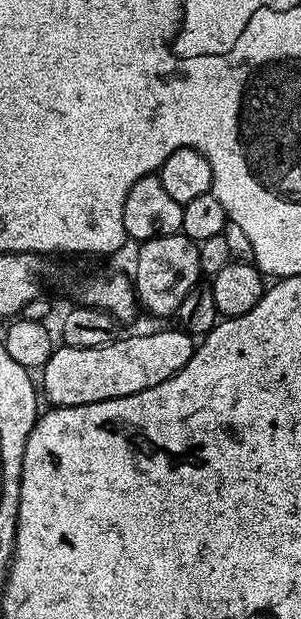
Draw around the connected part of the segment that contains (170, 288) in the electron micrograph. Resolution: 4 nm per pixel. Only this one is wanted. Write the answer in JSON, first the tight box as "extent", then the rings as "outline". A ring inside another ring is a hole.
{"extent":[134,231,202,317],"outline":[[[178,231],[162,238],[145,240],[137,248],[140,249],[136,252],[134,287],[139,307],[143,311],[145,308],[152,316],[175,317],[182,306],[182,298],[186,298],[193,286],[202,280],[198,262],[199,243]]]}

